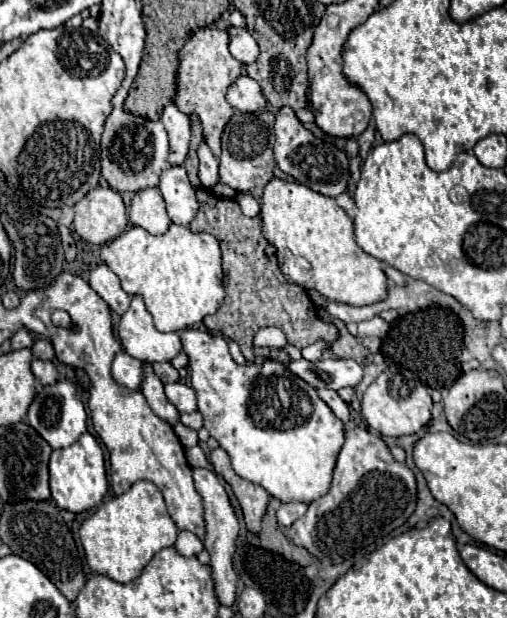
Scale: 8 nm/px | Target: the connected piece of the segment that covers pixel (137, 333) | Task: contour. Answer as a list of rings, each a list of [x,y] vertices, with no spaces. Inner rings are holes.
[[[140,295],[132,297],[130,309],[120,317],[118,337],[124,351],[140,361],[170,361],[180,353],[178,333],[158,331]]]

